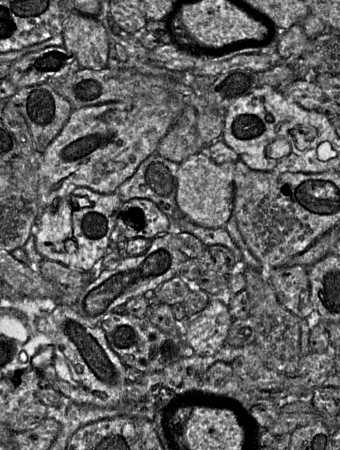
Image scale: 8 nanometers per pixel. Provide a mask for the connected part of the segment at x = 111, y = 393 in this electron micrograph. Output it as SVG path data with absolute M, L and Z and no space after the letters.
M57 305L55 309L36 320L37 331L50 339L52 343L52 363L44 368L46 385L53 387L66 399L77 403L103 408L114 408L123 403L126 392L126 365L110 348L103 329L90 324L74 307Z

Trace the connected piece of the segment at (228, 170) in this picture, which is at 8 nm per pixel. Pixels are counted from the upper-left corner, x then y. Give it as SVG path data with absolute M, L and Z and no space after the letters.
M199 152L182 163L180 171L179 215L206 230L223 228L229 218L233 178L238 160L217 160L209 152Z

